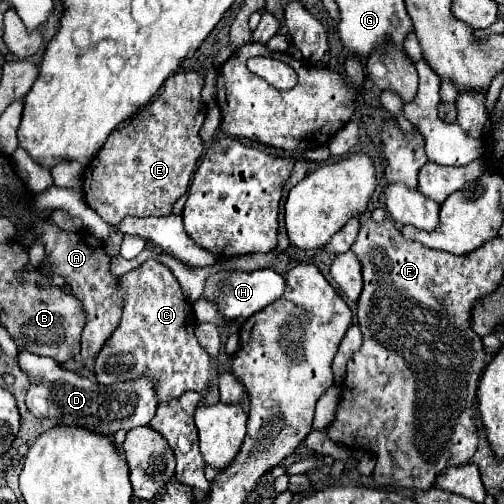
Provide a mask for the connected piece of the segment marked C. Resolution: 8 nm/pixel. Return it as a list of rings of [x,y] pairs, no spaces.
[[[150,258],[138,268],[126,272],[120,276],[120,292],[124,292],[124,306],[122,306],[122,318],[114,334],[106,340],[100,354],[96,356],[96,380],[100,384],[116,384],[116,382],[128,382],[146,376],[154,382],[154,392],[158,398],[158,404],[166,404],[178,396],[182,396],[188,390],[204,392],[210,388],[212,380],[218,378],[218,358],[212,358],[196,340],[194,336],[194,316],[192,316],[192,304],[182,294],[182,288],[168,266],[162,262]]]

